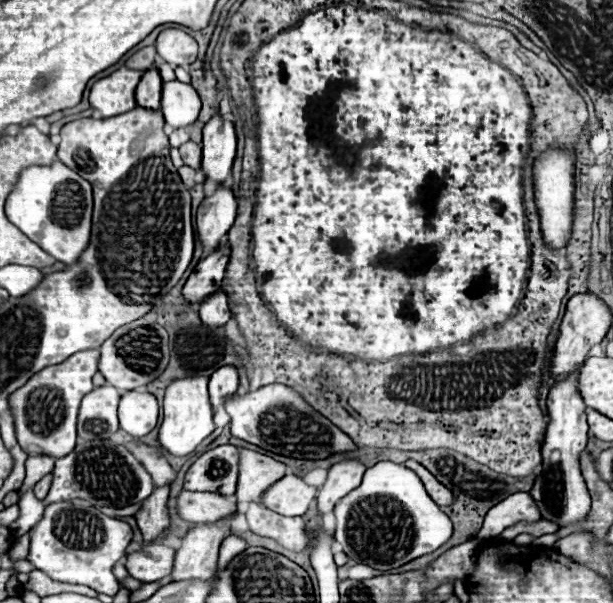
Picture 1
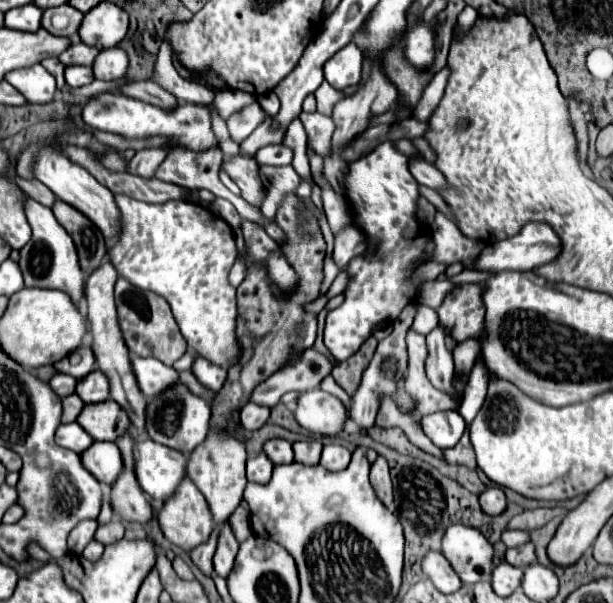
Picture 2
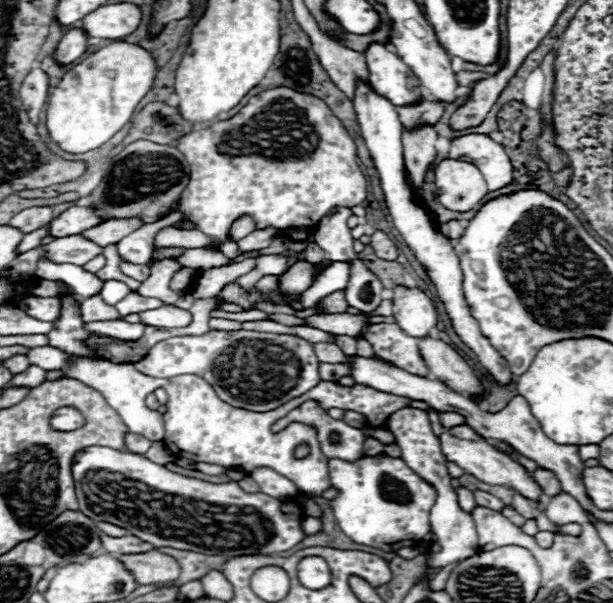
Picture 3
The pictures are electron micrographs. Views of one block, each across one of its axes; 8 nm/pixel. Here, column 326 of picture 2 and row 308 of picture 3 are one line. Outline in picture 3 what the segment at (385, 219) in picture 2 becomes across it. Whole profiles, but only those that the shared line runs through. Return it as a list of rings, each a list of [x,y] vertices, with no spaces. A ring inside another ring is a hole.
[[[338,290],[338,292],[324,296],[316,304],[316,312],[318,314],[344,314],[344,312],[348,312],[348,302],[346,302],[344,294],[346,294],[344,290]]]

